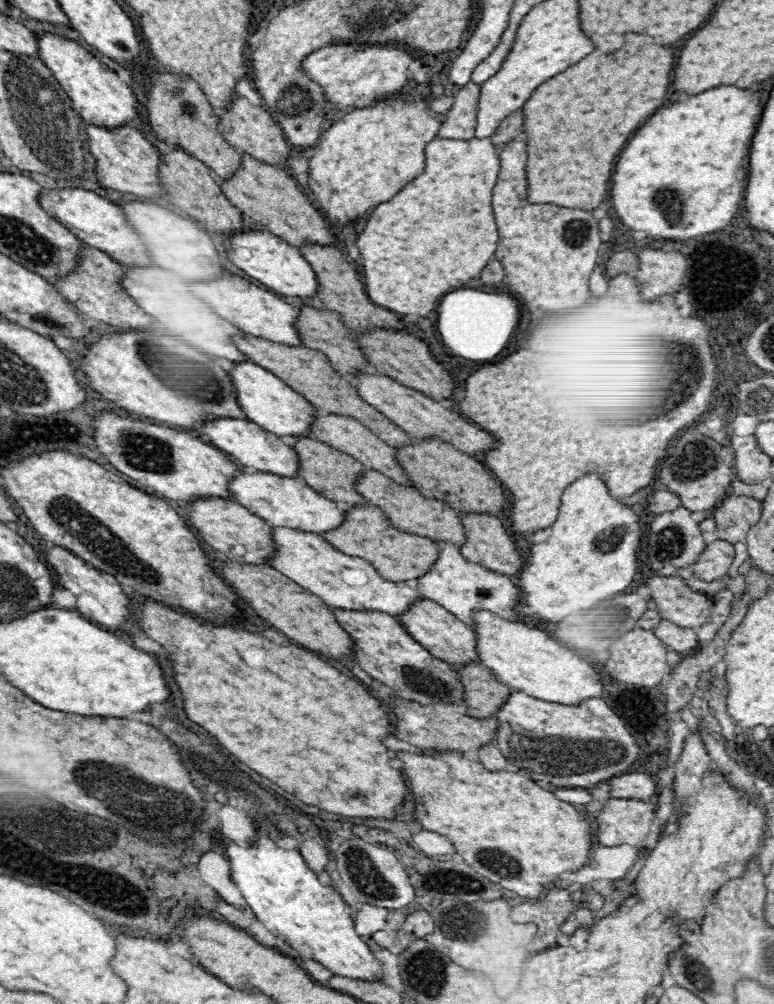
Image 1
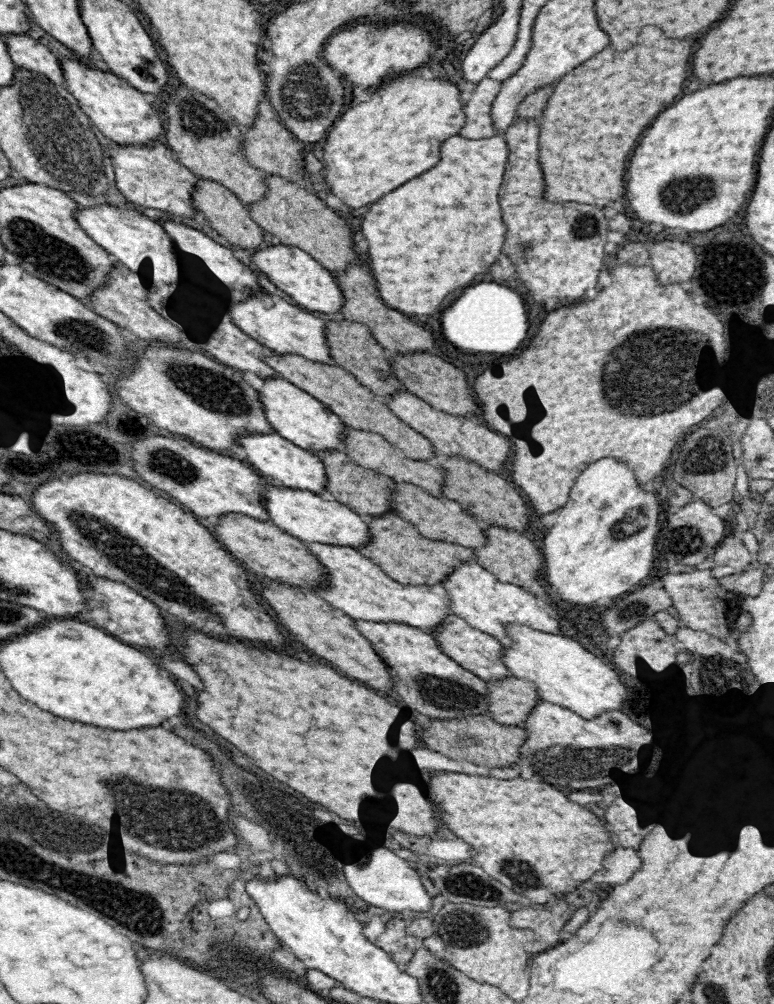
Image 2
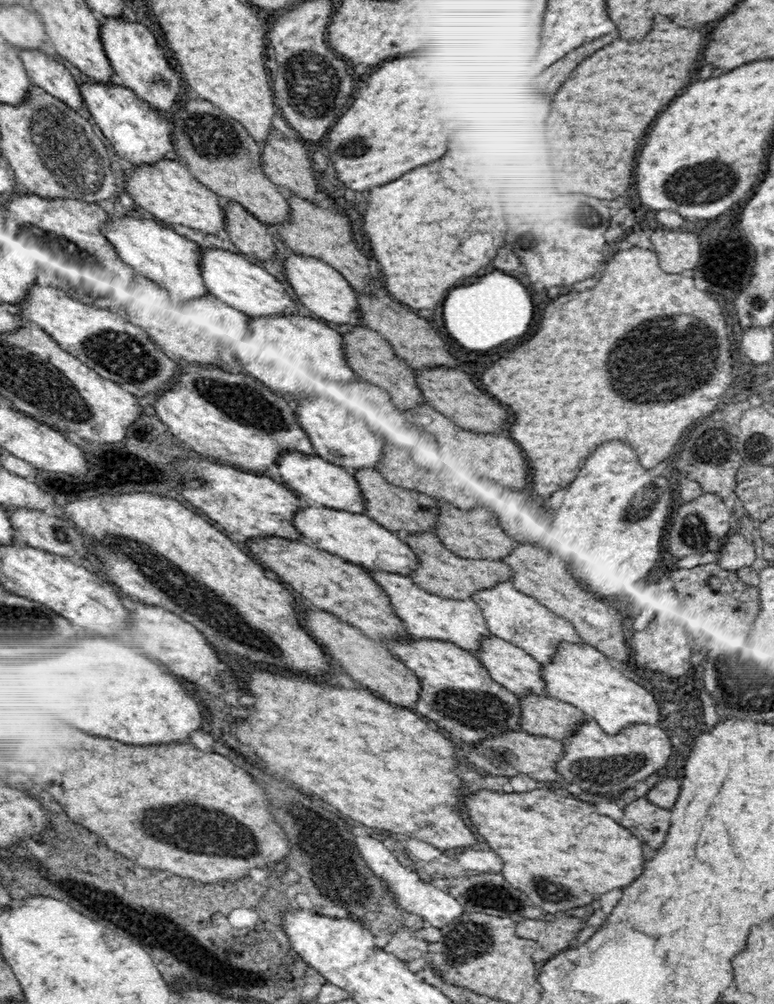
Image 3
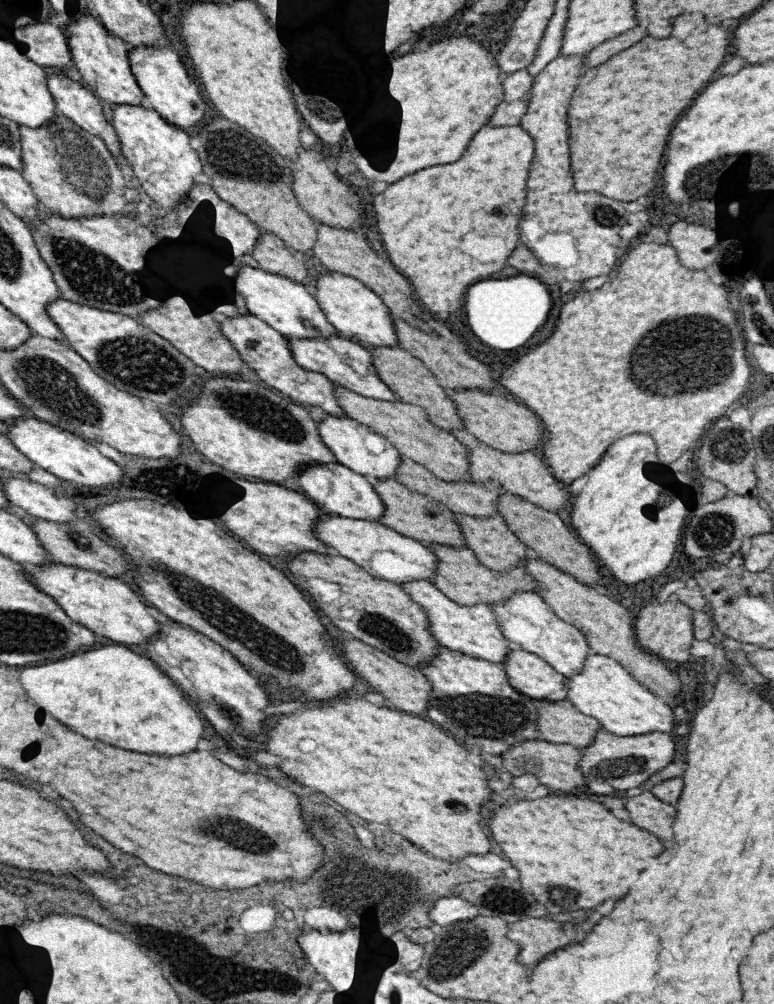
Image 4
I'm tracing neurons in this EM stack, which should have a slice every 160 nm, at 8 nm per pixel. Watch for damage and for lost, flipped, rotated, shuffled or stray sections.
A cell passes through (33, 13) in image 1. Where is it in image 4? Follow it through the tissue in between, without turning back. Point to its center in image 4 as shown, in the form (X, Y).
(103, 60)

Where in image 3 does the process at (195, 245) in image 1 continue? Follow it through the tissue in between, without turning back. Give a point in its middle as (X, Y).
(229, 276)

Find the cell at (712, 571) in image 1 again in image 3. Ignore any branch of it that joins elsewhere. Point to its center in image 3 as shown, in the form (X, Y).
(738, 552)

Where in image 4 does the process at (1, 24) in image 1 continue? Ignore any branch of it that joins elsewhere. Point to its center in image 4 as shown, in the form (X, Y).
(70, 98)

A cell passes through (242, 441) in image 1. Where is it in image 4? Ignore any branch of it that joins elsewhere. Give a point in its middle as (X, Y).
(339, 489)

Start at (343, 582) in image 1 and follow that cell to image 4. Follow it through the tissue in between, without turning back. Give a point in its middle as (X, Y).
(473, 631)

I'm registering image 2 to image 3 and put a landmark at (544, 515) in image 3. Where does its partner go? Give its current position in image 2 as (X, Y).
(553, 515)

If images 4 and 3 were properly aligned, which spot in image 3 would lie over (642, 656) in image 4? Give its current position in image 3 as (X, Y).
(649, 660)

